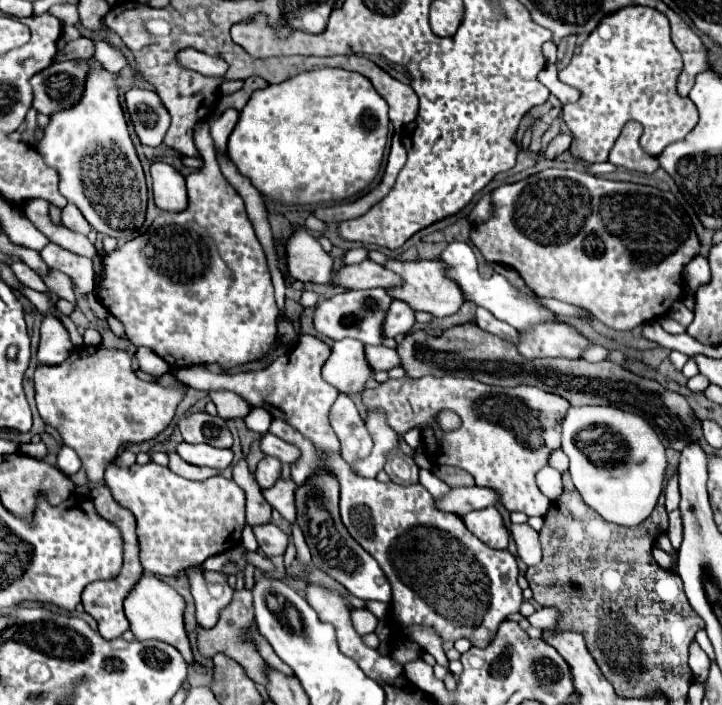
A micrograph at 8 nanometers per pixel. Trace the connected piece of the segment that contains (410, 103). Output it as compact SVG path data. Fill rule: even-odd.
M340 55L336 57L336 67L362 73L364 77L370 79L376 91L390 105L390 121L392 121L394 132L402 133L410 121L418 115L418 97L414 89L390 77L384 69L380 69L370 59L360 55Z

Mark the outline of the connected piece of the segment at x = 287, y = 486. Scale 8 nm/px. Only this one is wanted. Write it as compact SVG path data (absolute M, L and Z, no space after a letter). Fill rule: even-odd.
M288 479L288 481L278 481L278 483L274 483L270 489L264 489L262 491L262 495L264 495L264 499L276 509L276 511L280 511L280 515L284 517L284 519L288 519L290 523L294 523L294 519L296 519L296 507L294 507L294 503L292 503L292 487L296 487L296 483L292 481L292 479Z

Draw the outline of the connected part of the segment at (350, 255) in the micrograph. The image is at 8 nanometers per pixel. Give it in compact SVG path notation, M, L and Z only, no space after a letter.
M357 247L347 251L344 255L344 263L352 265L362 262L367 258L368 251L364 247Z

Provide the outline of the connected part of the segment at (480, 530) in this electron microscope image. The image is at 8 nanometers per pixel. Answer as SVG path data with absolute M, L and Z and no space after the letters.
M486 507L482 511L472 511L464 515L464 525L470 527L470 531L484 543L496 549L506 549L510 533L504 527L502 515L496 507Z

